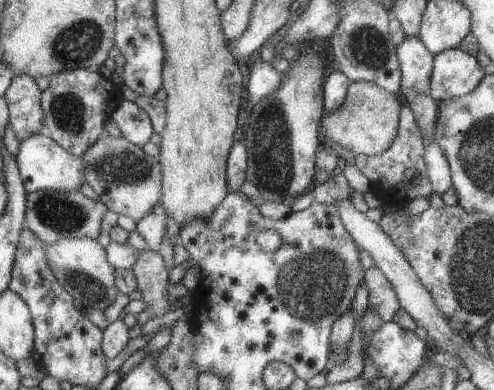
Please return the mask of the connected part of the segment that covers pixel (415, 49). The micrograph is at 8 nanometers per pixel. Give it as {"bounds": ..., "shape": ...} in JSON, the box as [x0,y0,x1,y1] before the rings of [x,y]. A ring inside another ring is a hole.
{"bounds":[397,37,434,96],"shape":[[[405,37],[397,48],[401,68],[403,96],[419,93],[431,96],[430,79],[433,71],[434,55],[418,37]]]}

